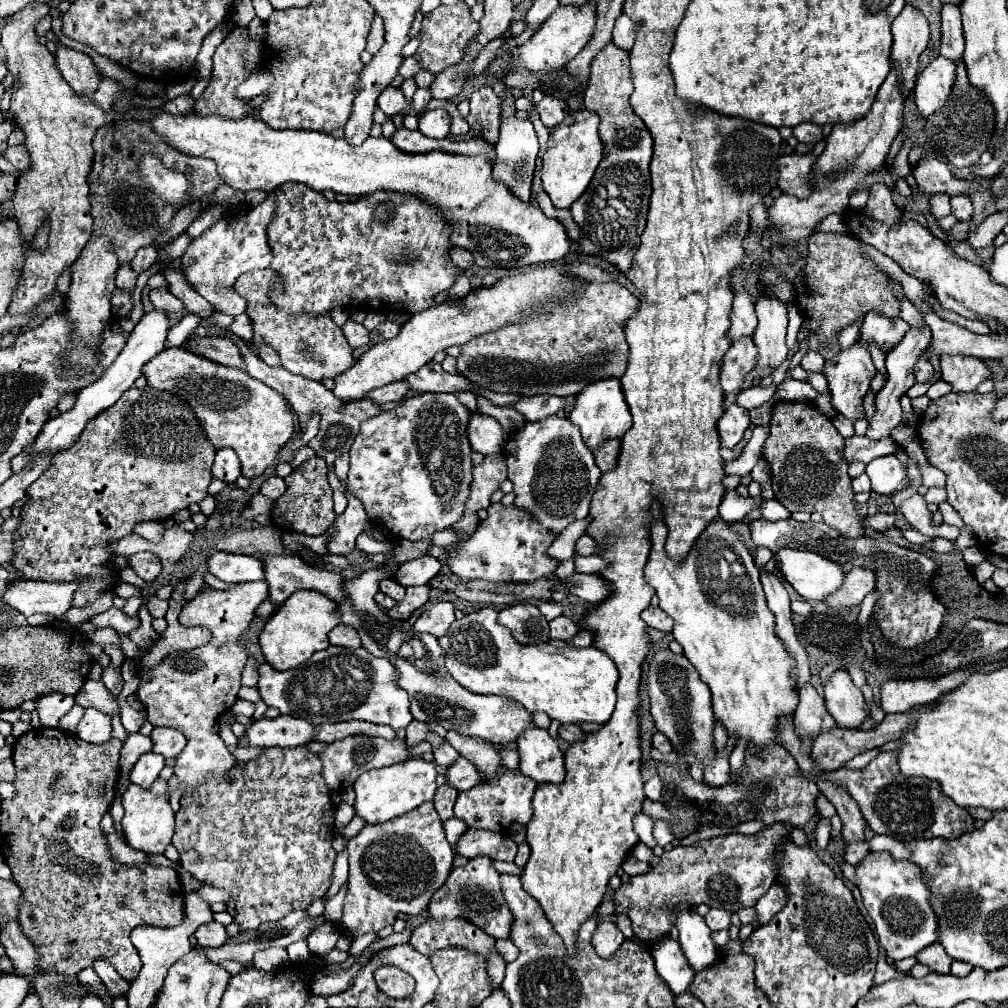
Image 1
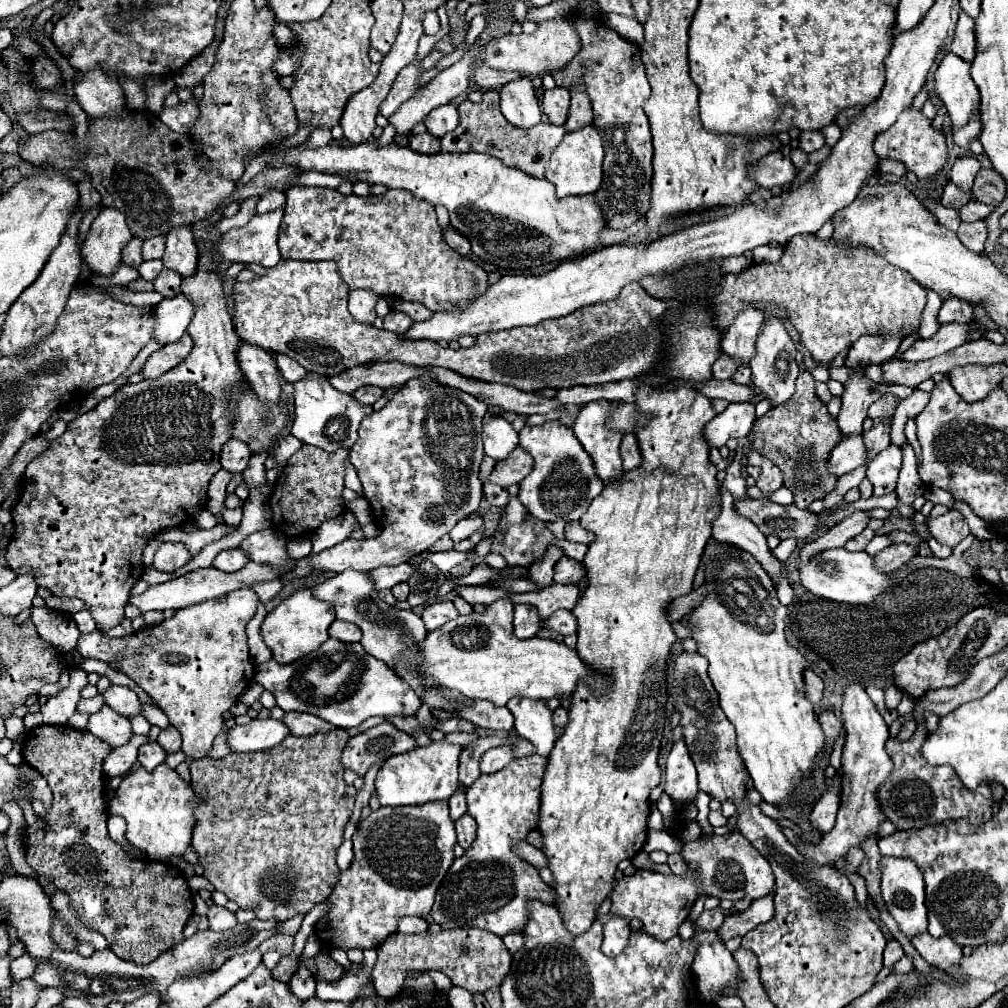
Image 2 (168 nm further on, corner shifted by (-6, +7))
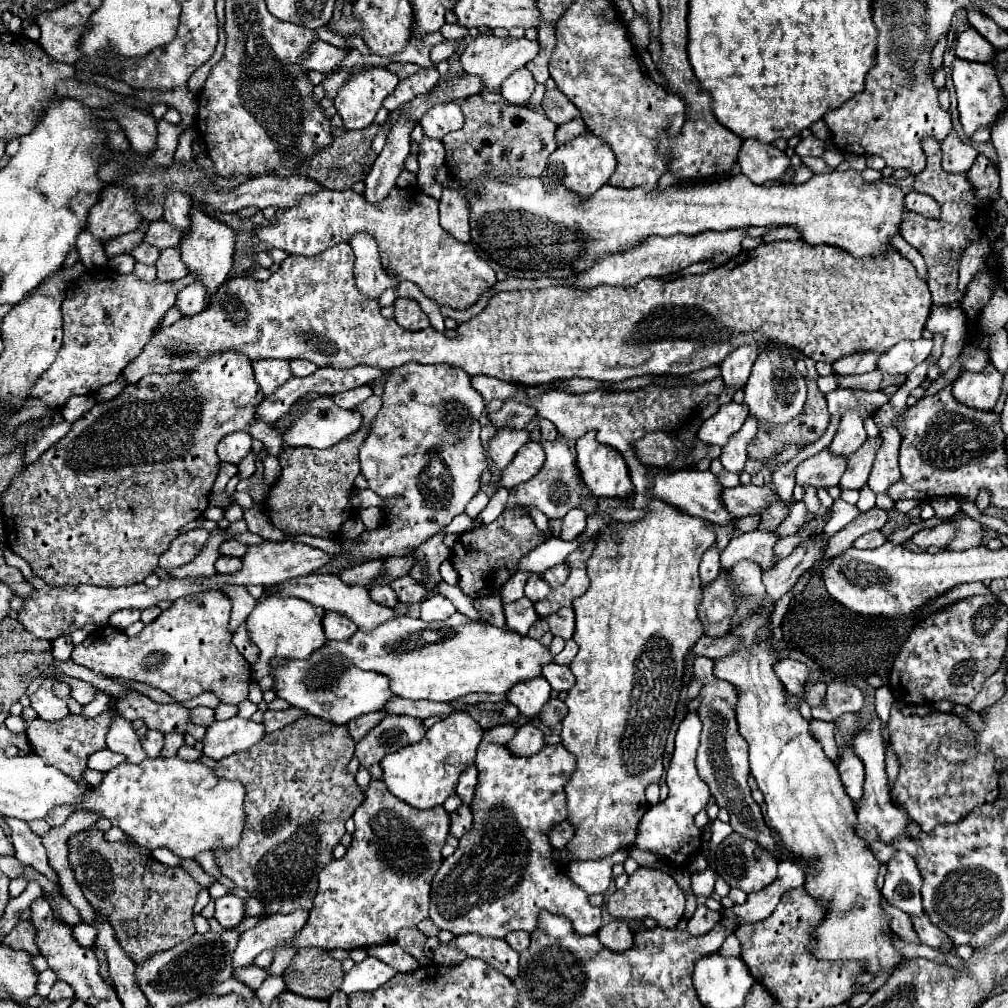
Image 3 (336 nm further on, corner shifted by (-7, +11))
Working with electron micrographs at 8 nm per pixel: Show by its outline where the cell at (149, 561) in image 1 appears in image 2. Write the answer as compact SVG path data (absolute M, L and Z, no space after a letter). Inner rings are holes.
M164 543L154 555L154 567L158 571L176 571L192 559L190 551L182 543Z

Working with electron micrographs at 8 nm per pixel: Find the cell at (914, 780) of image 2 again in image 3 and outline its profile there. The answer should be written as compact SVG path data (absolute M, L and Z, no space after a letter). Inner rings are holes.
M893 705L887 727L891 749L899 759L899 775L891 795L921 831L931 831L939 823L965 819L973 807L983 805L985 795L997 787L999 773L993 769L995 757L979 755L971 749L973 729L961 717L939 711L923 717L905 717Z

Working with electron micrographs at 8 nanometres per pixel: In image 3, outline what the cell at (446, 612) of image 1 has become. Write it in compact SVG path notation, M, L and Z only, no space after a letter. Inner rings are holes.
M439 593L427 597L427 599L421 603L421 619L427 621L427 623L429 623L429 621L443 621L443 619L451 617L455 611L457 611L457 609L453 607L453 603L451 603L447 597L439 595Z

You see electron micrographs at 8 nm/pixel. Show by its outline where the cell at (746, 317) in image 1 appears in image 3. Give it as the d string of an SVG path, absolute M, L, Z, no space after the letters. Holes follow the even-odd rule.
M741 345L733 353L729 353L725 357L725 361L721 363L721 373L723 373L725 385L739 387L739 385L747 383L747 379L751 375L751 367L757 359L757 353L759 353L757 345Z

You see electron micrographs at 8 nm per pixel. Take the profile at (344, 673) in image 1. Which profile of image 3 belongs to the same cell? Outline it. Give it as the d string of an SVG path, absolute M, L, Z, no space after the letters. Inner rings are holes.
M321 647L305 661L285 661L285 665L277 667L271 665L273 691L289 705L337 725L347 725L355 717L383 709L393 697L389 677L347 663L349 661L343 655L335 655Z

